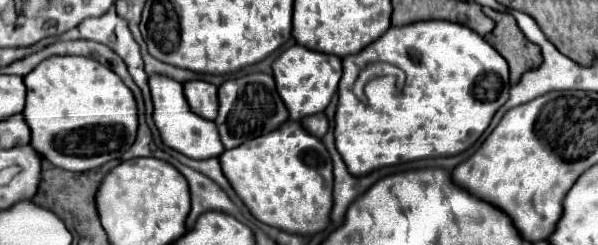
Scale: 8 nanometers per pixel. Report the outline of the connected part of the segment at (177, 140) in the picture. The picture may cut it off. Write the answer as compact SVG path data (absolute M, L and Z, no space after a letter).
M151 76L149 88L153 96L153 120L159 128L159 134L163 138L163 144L169 148L185 154L187 158L205 160L205 158L217 158L223 154L223 144L219 140L219 132L211 120L203 120L201 116L195 116L183 96L183 84L175 80L167 80L167 76Z

